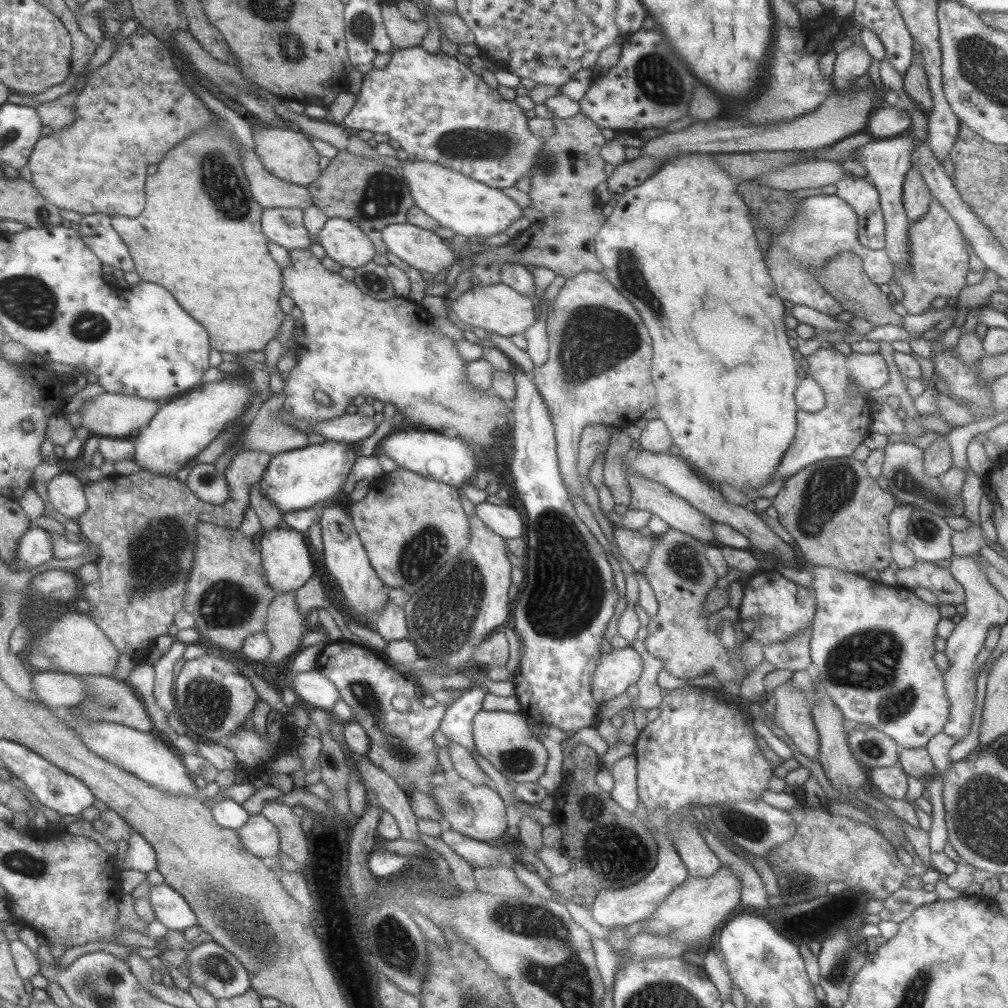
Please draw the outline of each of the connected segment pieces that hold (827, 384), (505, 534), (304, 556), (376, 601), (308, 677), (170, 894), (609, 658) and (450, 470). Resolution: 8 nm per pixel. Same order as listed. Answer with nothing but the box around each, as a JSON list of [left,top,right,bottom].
[[772,347,889,480],[474,498,525,540],[260,526,315,593],[320,502,387,626],[282,668,339,711],[147,883,196,931],[590,645,642,704],[377,430,475,487]]

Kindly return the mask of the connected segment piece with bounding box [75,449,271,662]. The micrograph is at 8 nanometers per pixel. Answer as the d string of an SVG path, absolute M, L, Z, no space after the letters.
M247 449L236 453L224 470L229 493L227 500L220 505L198 502L190 488L174 476L161 476L143 469L127 475L112 473L99 481L83 484L87 508L75 521L84 542L92 543L98 548L95 560L98 579L91 584L80 583L79 595L92 608L89 614L91 620L94 620L120 653L131 654L133 660L138 662L153 647L154 638L166 634L173 614L182 610L182 594L193 560L193 537L197 537L196 524L211 523L221 528L239 529L245 507L250 504L249 487L261 480L270 460L271 456L263 451Z

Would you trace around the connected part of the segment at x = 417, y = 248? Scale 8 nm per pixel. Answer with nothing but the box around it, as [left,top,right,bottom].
[380,221,456,276]

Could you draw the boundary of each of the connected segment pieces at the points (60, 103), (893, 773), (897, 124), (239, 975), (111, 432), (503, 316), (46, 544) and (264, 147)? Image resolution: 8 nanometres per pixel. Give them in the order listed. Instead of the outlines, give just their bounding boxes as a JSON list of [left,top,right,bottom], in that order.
[[35,91,78,129],[867,762,908,799],[867,106,909,139],[179,941,250,999],[79,392,160,437],[449,282,536,338],[16,525,52,571],[252,126,320,186]]

